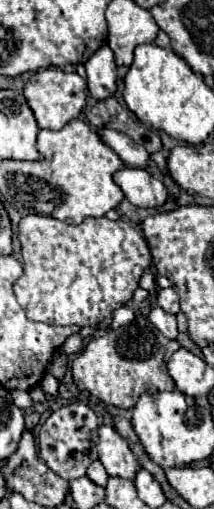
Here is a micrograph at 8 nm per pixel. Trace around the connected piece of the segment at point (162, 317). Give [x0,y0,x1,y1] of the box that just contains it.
[148,305,178,339]

